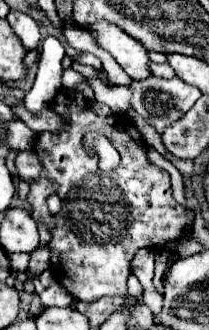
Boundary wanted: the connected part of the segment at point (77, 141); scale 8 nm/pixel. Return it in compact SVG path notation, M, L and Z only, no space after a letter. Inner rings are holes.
M69 89L69 91L59 91L57 97L53 99L53 111L61 113L69 125L59 131L59 133L49 133L43 131L37 135L37 143L35 143L35 153L39 155L39 159L43 161L45 171L41 173L41 177L31 185L31 191L27 195L27 203L31 205L31 215L37 223L47 225L49 233L51 233L51 241L49 241L49 249L51 249L51 271L57 277L57 281L61 281L61 285L77 299L77 301L97 301L103 295L127 295L127 277L131 275L131 261L137 253L137 249L141 247L157 247L171 241L176 241L184 236L183 229L189 222L189 216L185 213L185 207L179 205L173 199L173 189L171 189L171 177L165 169L153 165L147 159L147 151L145 151L145 143L139 141L141 135L135 129L133 121L127 115L111 115L111 117L101 117L95 115L87 101L83 99L83 95L79 95L77 91ZM97 131L101 135L105 135L113 147L119 151L121 155L121 163L117 169L113 171L101 171L97 165L97 155L91 155L85 147L83 147L83 135ZM51 193L57 193L63 201L63 207L57 215L53 215L47 209L47 197Z

